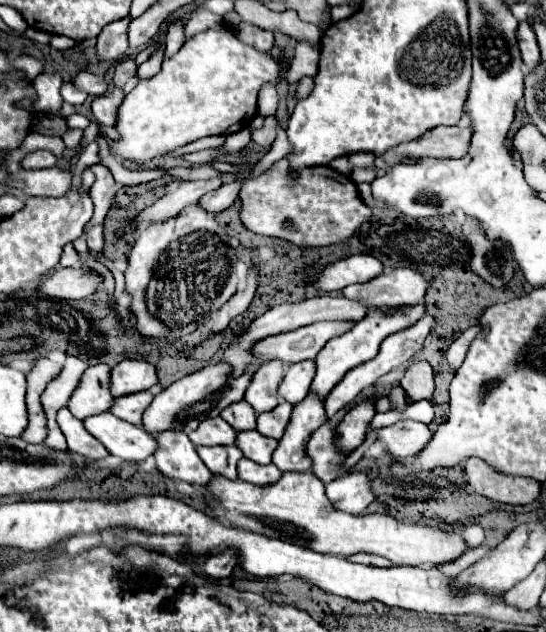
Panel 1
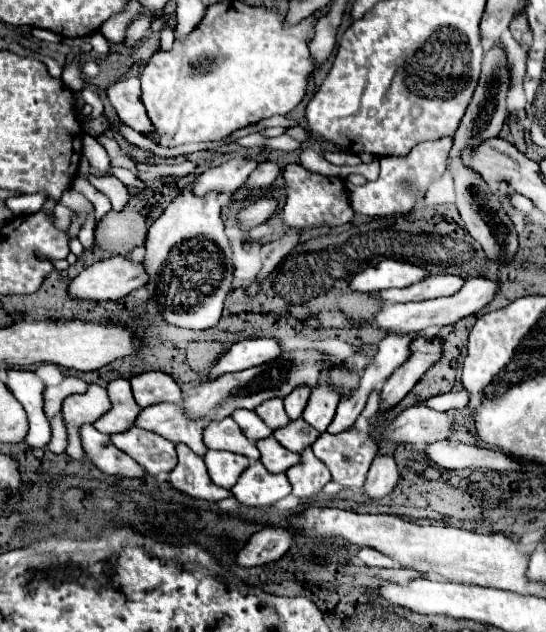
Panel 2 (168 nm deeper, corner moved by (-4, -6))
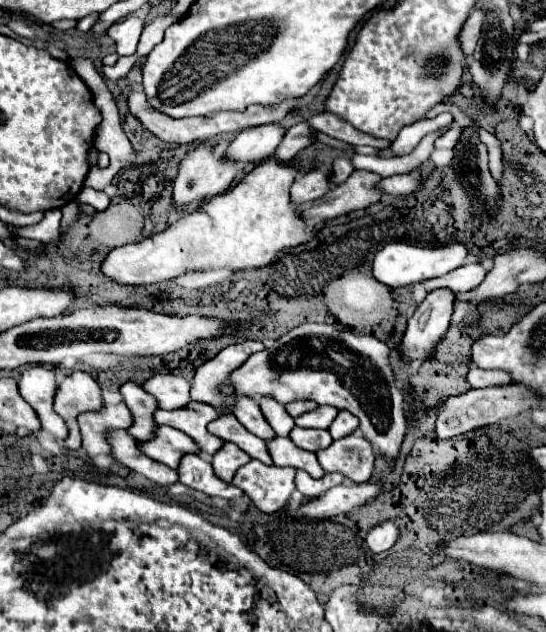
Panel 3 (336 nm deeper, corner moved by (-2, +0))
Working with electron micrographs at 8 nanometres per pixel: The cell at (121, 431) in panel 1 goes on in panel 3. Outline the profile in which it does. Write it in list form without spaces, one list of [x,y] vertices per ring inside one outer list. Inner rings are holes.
[[[160,425],[156,429],[156,437],[152,441],[140,443],[140,449],[148,457],[152,457],[158,463],[168,465],[170,469],[178,469],[184,455],[200,453],[200,447],[196,445],[196,441],[192,437],[188,437],[186,433],[180,433],[172,427],[166,427],[166,425]]]

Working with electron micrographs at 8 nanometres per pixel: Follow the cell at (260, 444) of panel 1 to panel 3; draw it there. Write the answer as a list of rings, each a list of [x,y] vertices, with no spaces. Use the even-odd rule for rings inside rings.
[[[274,437],[272,441],[268,441],[268,451],[272,455],[274,465],[278,465],[278,467],[302,469],[308,475],[312,475],[314,479],[324,477],[324,469],[320,467],[316,453],[310,453],[310,451],[296,447],[290,437]]]

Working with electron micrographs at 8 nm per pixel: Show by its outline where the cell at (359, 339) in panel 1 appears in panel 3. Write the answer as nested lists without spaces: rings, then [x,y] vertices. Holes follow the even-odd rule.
[[[318,407],[312,413],[304,413],[296,417],[298,427],[314,427],[314,429],[328,429],[336,419],[338,411],[332,407]]]

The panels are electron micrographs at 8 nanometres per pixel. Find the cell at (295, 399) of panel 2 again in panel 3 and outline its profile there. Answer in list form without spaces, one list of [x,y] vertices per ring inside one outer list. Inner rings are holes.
[[[292,401],[286,405],[286,411],[292,415],[292,417],[300,417],[302,413],[308,413],[308,411],[314,411],[318,405],[316,401]]]

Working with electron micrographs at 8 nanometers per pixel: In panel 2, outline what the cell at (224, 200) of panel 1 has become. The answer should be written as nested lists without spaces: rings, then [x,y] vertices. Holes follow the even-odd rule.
[[[270,161],[260,163],[260,165],[252,171],[252,175],[248,177],[248,181],[244,183],[244,189],[250,189],[250,191],[266,189],[268,185],[274,183],[274,179],[278,177],[278,173],[280,173],[280,167],[278,167],[276,163],[270,163]]]

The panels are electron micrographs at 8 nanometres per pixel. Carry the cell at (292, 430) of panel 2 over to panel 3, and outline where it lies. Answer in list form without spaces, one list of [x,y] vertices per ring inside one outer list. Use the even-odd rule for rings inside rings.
[[[294,427],[292,433],[290,433],[290,439],[304,451],[320,451],[320,449],[326,449],[332,445],[332,437],[326,429],[300,429],[300,427]]]

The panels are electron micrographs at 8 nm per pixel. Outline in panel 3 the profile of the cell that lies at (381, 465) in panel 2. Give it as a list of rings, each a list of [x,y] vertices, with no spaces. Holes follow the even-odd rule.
[[[304,323],[304,325],[300,325],[300,327],[292,329],[292,331],[288,331],[284,337],[280,337],[272,349],[264,349],[264,351],[260,351],[260,353],[250,355],[248,361],[246,361],[242,367],[238,367],[238,369],[232,373],[230,379],[232,379],[232,385],[236,387],[236,395],[248,395],[248,397],[254,397],[254,395],[272,395],[272,397],[274,397],[278,403],[282,403],[282,405],[286,405],[286,403],[290,403],[290,401],[296,401],[296,399],[312,399],[312,401],[316,401],[318,405],[332,405],[332,407],[336,407],[338,411],[342,411],[342,409],[344,409],[344,411],[350,411],[352,415],[356,415],[356,417],[360,419],[360,429],[364,431],[364,435],[368,437],[368,441],[374,445],[374,449],[376,449],[378,453],[386,455],[388,459],[394,459],[394,457],[398,455],[398,451],[400,451],[400,445],[402,445],[402,439],[404,439],[404,433],[406,433],[406,415],[404,415],[404,395],[402,395],[402,391],[396,387],[394,373],[392,373],[392,367],[390,367],[388,357],[390,357],[390,349],[388,349],[382,341],[378,341],[376,337],[370,337],[370,335],[354,335],[354,333],[350,333],[350,331],[338,331],[334,325],[326,325],[326,323]]]

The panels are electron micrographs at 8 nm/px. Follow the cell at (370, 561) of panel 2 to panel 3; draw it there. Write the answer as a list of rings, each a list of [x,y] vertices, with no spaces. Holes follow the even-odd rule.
[[[388,519],[388,521],[370,529],[366,543],[374,553],[382,553],[382,551],[388,551],[398,541],[398,537],[400,537],[398,525],[392,519]]]

